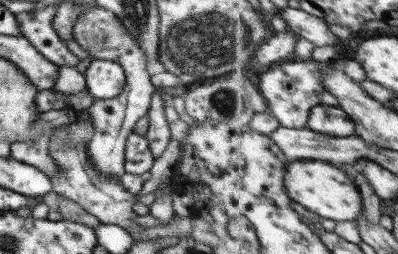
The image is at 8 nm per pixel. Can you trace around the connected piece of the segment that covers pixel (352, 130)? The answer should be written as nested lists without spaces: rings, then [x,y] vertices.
[[[321,104],[310,115],[310,128],[335,137],[349,137],[357,133],[355,119],[341,106]]]

